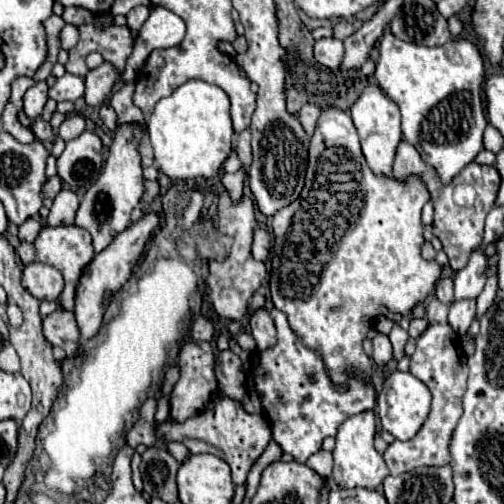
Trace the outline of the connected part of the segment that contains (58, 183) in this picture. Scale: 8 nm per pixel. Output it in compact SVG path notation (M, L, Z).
M54 175L50 181L44 183L44 187L42 187L42 195L46 195L46 197L54 197L60 189L62 189L62 179L60 179L58 175Z

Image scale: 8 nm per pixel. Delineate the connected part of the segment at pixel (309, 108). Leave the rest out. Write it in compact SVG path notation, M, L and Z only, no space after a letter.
M308 103L308 105L304 105L304 107L300 109L298 119L300 119L300 123L302 123L302 127L306 129L306 133L308 133L308 135L312 135L312 133L314 133L320 113L322 113L322 109L320 109L320 107L316 107L316 105L310 105L310 103Z

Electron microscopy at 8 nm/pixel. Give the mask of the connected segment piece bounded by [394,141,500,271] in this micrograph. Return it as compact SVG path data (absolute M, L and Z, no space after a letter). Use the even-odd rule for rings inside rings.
M402 141L398 145L398 155L394 159L394 177L396 179L408 179L408 175L418 175L424 181L426 189L430 191L430 197L432 197L432 203L434 203L432 233L442 241L444 253L450 259L450 267L454 271L464 269L468 265L472 251L482 243L484 219L490 213L490 209L494 207L498 185L500 185L498 171L494 167L482 167L478 163L470 163L462 169L462 173L458 177L454 177L452 183L444 185L440 181L440 177L436 175L434 167L424 163L420 153L410 143ZM460 191L464 191L464 203L458 203L458 199L456 199L456 195Z

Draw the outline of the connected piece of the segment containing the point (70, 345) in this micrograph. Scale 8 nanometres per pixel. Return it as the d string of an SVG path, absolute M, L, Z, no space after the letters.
M58 307L52 315L44 317L44 335L54 347L62 347L66 357L74 359L80 347L80 331L72 311Z

